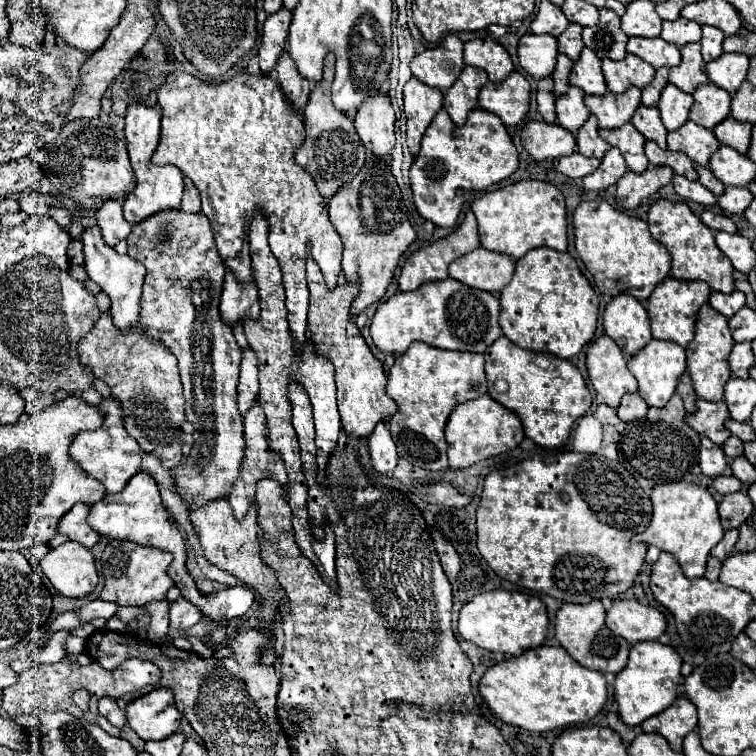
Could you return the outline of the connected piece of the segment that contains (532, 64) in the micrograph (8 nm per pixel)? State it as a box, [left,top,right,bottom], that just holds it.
[518,34,558,78]

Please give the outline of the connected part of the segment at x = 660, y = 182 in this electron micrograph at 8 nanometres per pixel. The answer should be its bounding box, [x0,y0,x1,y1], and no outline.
[616,166,674,210]

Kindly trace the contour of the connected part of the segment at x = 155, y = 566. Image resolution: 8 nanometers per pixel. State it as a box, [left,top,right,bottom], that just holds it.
[100,540,174,606]

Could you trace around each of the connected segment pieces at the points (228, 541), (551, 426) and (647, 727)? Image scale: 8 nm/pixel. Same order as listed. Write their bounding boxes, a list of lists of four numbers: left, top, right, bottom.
[[190,498,282,630],[486,336,592,448],[640,696,696,750]]

